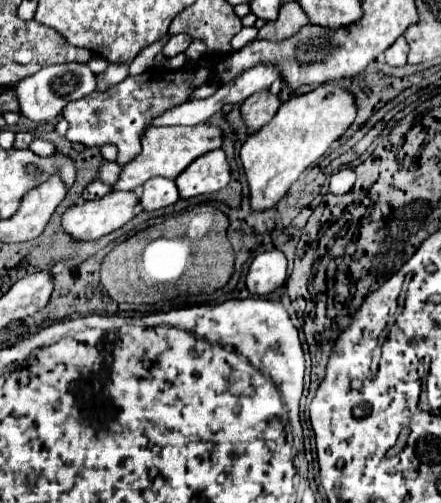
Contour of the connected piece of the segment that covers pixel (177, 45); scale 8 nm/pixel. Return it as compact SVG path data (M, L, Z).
M186 33L172 35L172 37L170 37L170 41L164 45L162 53L164 53L166 57L174 57L174 55L178 55L178 53L184 53L184 51L186 51L186 47L190 45L190 41L192 41L192 37L188 37Z

